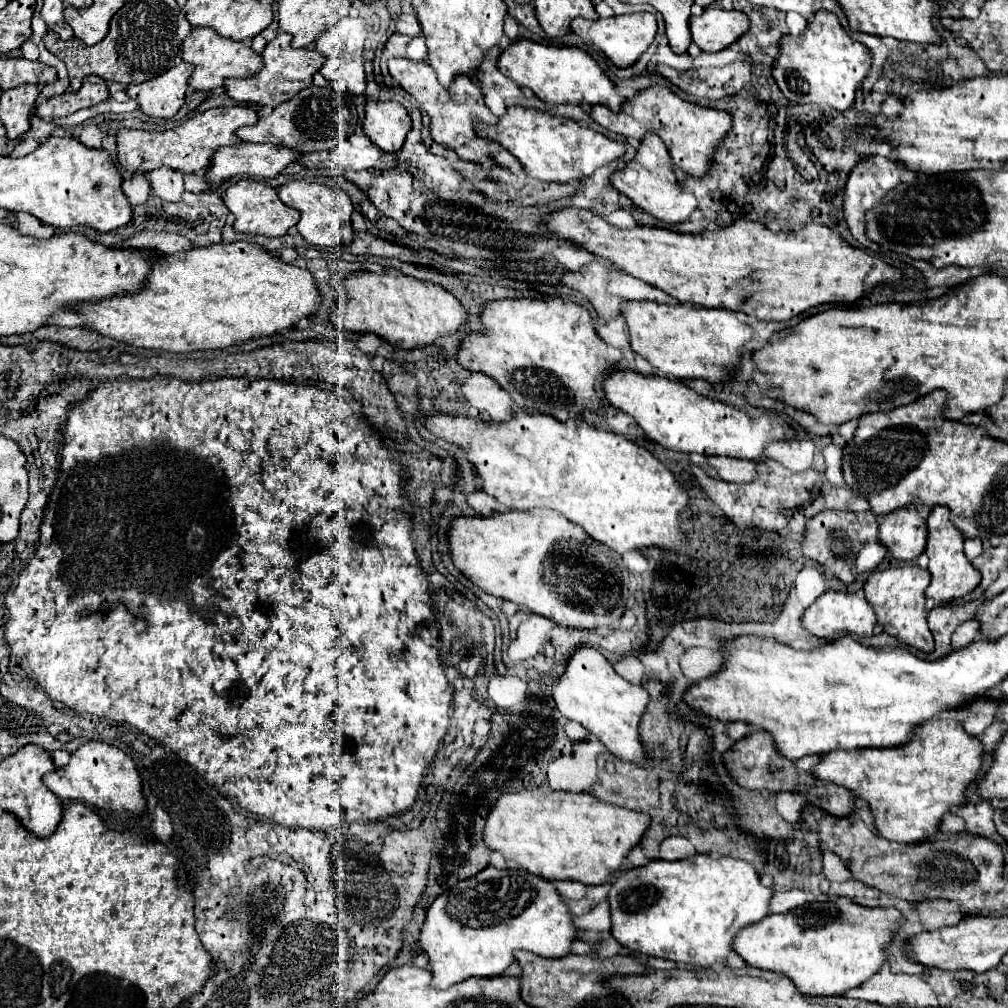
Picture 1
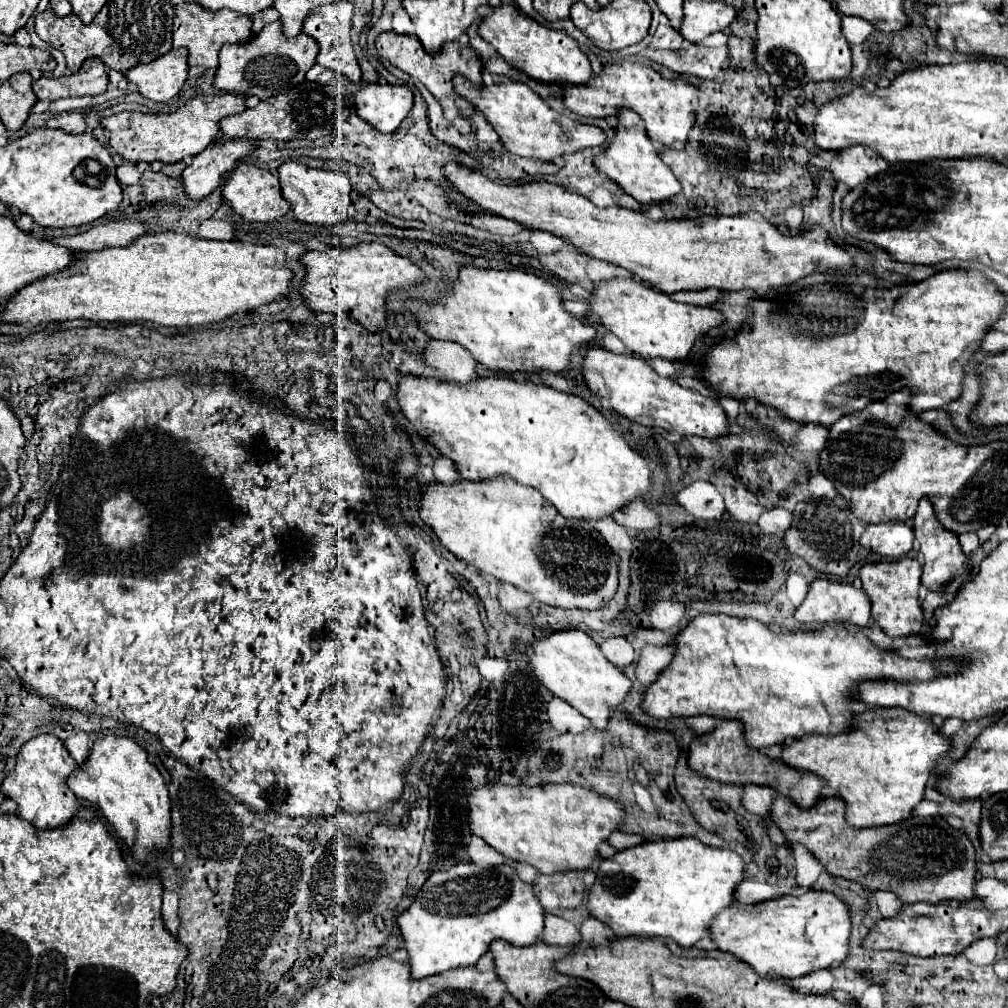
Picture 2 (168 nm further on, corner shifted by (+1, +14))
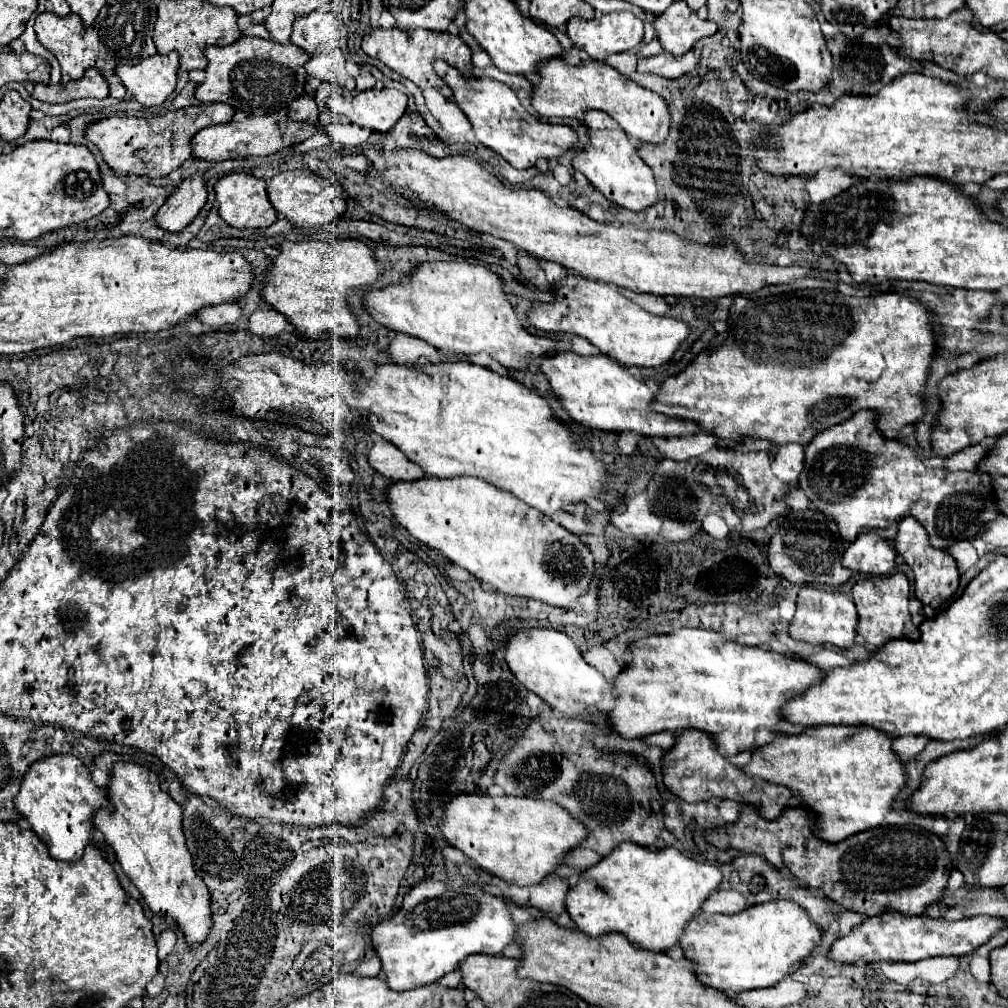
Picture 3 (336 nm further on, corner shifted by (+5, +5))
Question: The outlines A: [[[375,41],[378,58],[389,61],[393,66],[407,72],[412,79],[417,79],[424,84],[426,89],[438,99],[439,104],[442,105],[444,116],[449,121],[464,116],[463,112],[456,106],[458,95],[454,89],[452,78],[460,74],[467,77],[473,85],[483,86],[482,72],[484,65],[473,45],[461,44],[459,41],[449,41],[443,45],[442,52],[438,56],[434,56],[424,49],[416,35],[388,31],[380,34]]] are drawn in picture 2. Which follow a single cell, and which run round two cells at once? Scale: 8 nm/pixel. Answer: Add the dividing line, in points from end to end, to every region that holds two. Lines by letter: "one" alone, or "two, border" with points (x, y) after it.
A: one

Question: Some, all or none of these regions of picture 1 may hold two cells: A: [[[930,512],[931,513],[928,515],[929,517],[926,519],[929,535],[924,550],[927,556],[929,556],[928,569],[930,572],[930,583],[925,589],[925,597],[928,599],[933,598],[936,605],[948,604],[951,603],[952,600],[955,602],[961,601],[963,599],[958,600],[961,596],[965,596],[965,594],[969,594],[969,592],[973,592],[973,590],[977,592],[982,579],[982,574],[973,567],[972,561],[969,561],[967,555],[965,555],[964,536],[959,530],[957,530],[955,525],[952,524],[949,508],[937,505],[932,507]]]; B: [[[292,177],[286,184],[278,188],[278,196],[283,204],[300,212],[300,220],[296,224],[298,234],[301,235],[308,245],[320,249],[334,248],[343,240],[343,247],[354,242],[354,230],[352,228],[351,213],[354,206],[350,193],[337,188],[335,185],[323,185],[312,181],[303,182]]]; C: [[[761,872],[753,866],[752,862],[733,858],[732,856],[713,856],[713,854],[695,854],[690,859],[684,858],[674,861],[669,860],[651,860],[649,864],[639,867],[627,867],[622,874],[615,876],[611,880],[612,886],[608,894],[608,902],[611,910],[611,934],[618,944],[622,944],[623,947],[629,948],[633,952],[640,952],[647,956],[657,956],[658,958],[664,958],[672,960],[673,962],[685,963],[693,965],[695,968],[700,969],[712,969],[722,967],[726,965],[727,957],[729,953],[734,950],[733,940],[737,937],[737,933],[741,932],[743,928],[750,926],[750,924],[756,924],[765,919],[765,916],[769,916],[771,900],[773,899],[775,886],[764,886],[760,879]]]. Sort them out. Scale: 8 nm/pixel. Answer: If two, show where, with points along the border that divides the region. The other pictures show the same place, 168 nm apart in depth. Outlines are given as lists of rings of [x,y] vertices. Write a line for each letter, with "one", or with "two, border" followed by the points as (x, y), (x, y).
A: one
B: one
C: one

